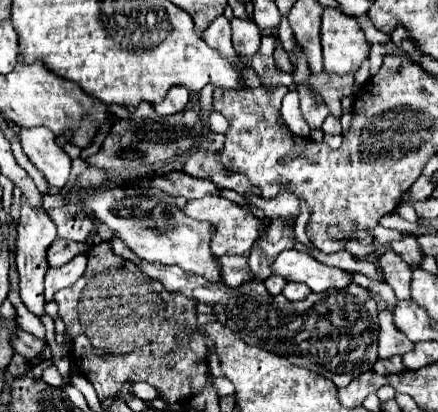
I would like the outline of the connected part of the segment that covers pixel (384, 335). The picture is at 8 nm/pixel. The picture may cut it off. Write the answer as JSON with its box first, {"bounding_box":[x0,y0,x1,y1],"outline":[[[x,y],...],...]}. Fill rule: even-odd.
{"bounding_box":[379,310,413,358],"outline":[[[389,310],[379,312],[379,358],[389,358],[395,354],[405,354],[413,350],[413,342],[405,338],[395,326],[393,326],[393,316]]]}

